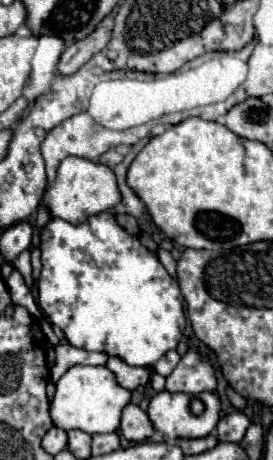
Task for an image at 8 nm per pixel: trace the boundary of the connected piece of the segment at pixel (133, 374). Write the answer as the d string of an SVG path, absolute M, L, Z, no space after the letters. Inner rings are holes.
M110 358L106 366L116 374L118 384L122 388L128 388L128 390L136 390L138 386L146 386L150 382L150 376L152 376L150 370L138 368L138 366L130 366L122 358Z

